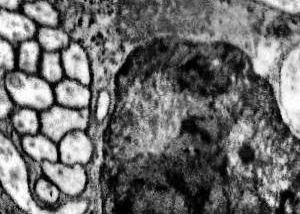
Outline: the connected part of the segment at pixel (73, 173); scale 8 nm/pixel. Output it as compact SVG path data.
M42 162L44 176L54 182L62 194L78 196L86 186L86 170L84 166L64 166L62 162Z

